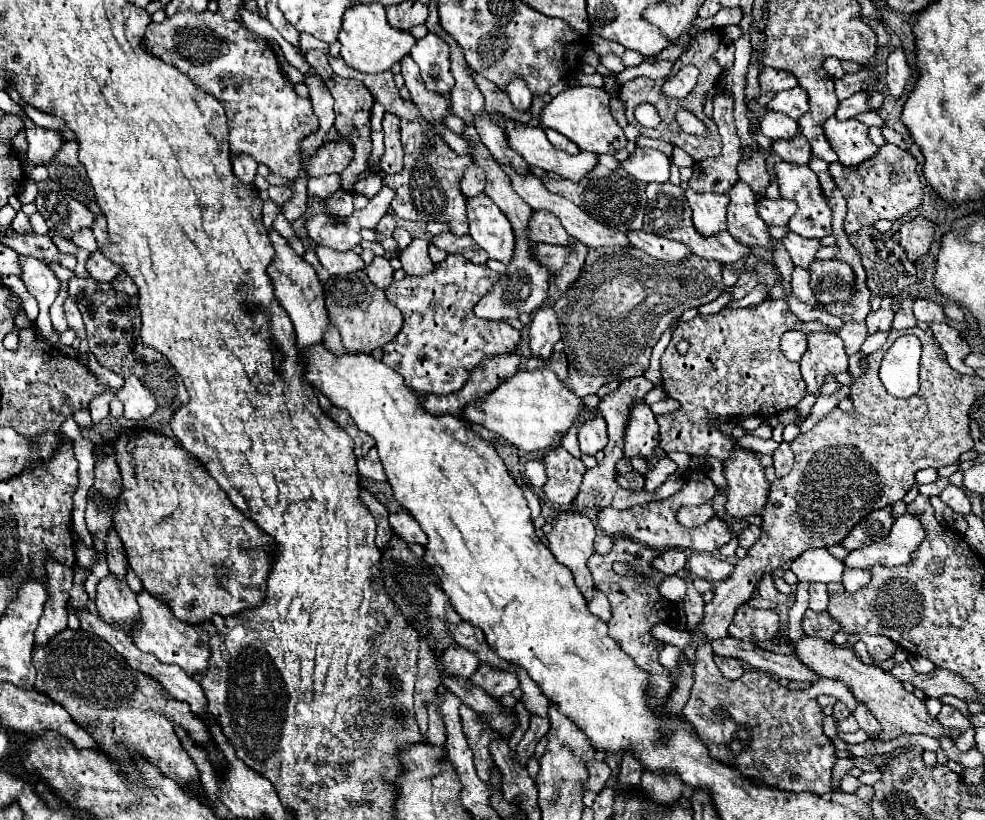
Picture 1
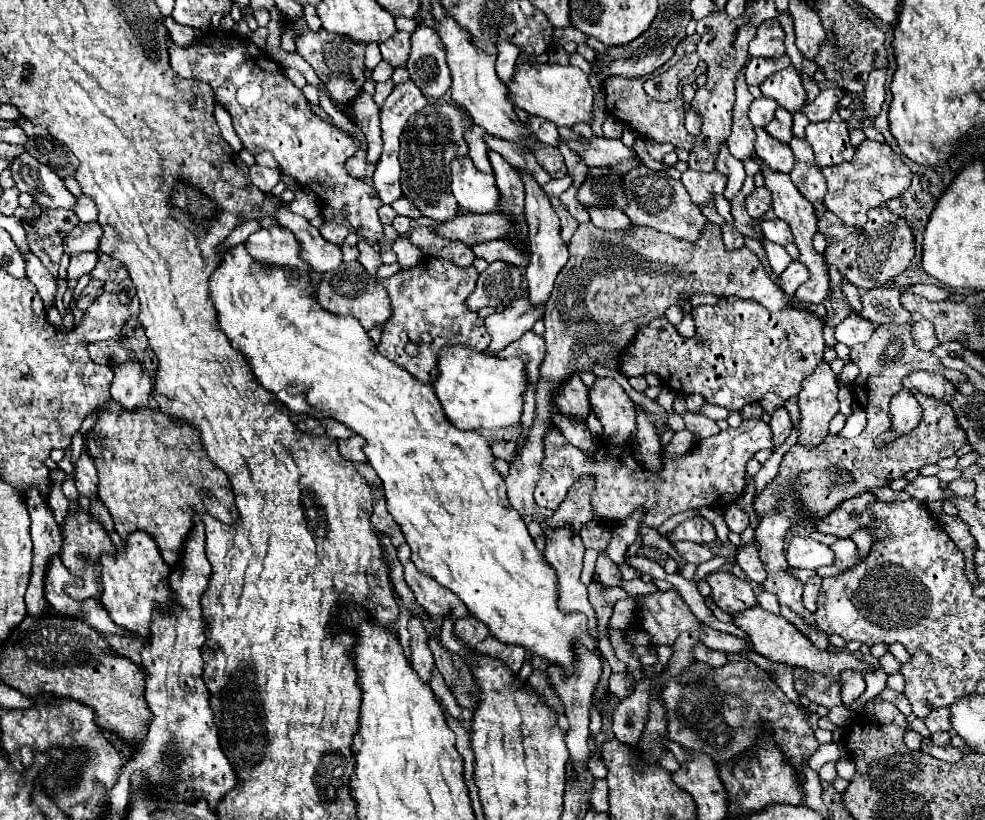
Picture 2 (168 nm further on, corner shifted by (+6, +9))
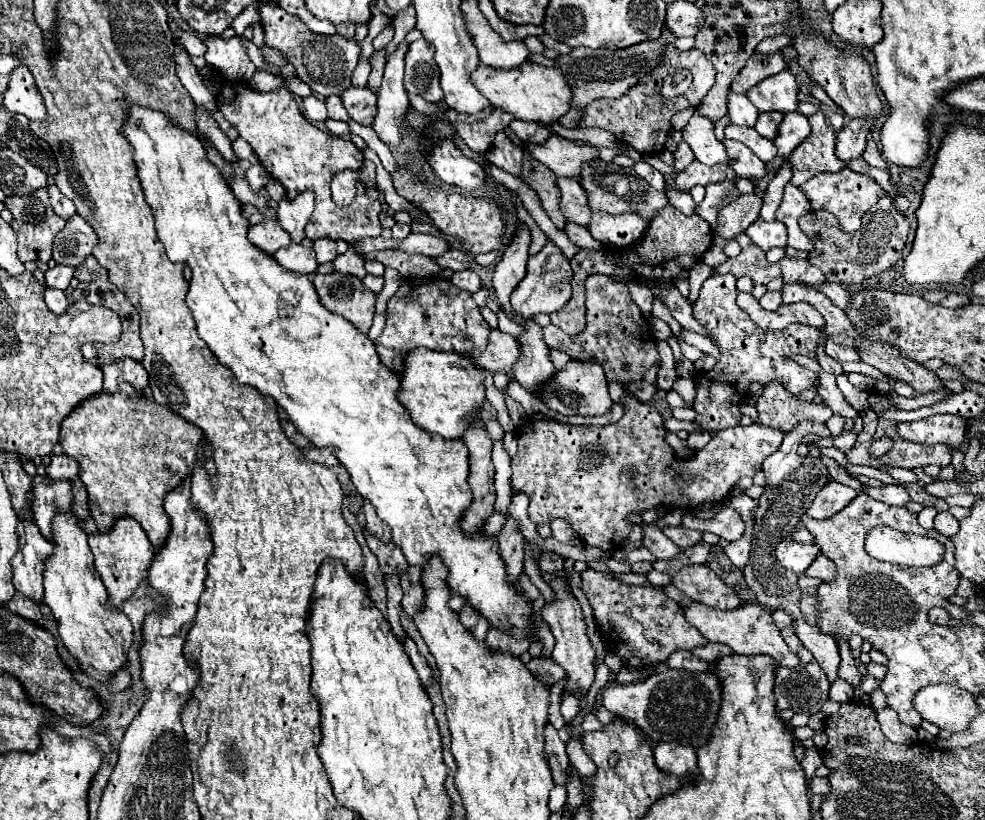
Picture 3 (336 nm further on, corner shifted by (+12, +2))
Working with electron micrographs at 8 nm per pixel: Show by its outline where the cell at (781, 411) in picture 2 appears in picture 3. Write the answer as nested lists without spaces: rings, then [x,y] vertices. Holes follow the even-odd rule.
[[[770,383],[768,387],[764,387],[764,393],[758,399],[756,409],[762,425],[776,427],[784,433],[792,431],[792,427],[800,419],[810,417],[816,421],[828,421],[832,417],[830,407],[822,407],[816,403],[800,403],[780,383]]]

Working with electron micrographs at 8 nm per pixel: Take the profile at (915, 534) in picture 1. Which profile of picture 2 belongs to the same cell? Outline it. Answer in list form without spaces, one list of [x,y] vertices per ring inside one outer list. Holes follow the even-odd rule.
[[[840,538],[830,548],[834,550],[834,566],[838,566],[840,570],[848,570],[858,562],[856,546],[850,538]]]

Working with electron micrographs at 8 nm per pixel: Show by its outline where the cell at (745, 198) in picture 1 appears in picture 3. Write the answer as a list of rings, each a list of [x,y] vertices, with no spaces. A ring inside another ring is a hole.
[[[692,115],[688,125],[684,127],[684,141],[692,147],[696,159],[708,167],[728,165],[728,153],[722,141],[714,135],[714,123],[706,117]]]

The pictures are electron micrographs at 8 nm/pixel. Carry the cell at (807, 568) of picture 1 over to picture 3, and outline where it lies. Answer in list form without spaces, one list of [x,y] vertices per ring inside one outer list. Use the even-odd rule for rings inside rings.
[[[782,541],[776,547],[776,557],[784,569],[794,571],[796,575],[802,575],[806,567],[814,563],[818,557],[820,547],[816,545],[806,545],[806,543],[796,543],[796,541]]]

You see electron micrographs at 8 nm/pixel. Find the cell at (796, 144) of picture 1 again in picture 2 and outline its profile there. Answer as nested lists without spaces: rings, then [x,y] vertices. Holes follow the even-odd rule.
[[[778,108],[772,122],[766,126],[766,132],[780,142],[792,140],[792,114],[784,108]]]

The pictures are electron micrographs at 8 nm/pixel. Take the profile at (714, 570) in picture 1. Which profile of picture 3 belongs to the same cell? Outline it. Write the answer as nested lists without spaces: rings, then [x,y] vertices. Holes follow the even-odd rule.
[[[646,525],[644,529],[644,547],[648,547],[656,559],[676,559],[680,557],[682,549],[676,547],[676,543],[672,543],[660,529]]]

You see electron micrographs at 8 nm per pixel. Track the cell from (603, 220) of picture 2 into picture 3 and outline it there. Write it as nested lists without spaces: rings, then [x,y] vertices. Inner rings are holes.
[[[558,177],[558,187],[562,193],[560,211],[564,213],[564,217],[572,223],[588,227],[588,223],[592,221],[592,209],[588,205],[588,195],[582,185],[576,179]]]

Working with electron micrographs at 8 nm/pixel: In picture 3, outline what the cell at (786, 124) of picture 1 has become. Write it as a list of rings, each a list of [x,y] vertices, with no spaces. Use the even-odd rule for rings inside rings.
[[[730,93],[728,95],[728,115],[730,115],[732,123],[736,123],[740,127],[754,127],[760,113],[756,111],[756,107],[752,105],[752,101],[746,95]]]

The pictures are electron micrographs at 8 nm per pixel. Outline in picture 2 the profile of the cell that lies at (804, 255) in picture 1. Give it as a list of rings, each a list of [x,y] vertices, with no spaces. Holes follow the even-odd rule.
[[[760,218],[760,228],[762,228],[764,238],[770,240],[770,242],[776,242],[780,246],[786,246],[786,244],[794,242],[790,226],[784,220],[780,220],[780,218],[776,218],[776,220],[764,220],[764,218]]]

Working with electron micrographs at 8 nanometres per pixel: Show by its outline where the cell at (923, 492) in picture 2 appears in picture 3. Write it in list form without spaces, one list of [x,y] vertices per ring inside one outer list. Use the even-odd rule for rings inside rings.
[[[882,485],[876,489],[866,487],[866,493],[888,505],[906,505],[910,501],[910,493],[902,485]]]

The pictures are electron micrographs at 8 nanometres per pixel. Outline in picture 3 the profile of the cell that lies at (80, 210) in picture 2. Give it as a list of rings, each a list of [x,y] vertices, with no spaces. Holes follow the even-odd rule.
[[[50,185],[50,187],[48,187],[48,195],[50,195],[52,209],[54,209],[62,219],[68,221],[70,217],[76,215],[76,207],[74,207],[74,203],[72,203],[66,195],[62,195],[60,189],[58,189],[56,185]]]

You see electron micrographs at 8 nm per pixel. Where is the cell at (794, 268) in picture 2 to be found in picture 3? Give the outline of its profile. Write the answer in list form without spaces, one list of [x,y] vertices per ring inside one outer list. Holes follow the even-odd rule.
[[[766,291],[764,297],[760,299],[760,305],[762,305],[764,309],[770,309],[770,311],[778,309],[780,303],[782,303],[782,291]]]

